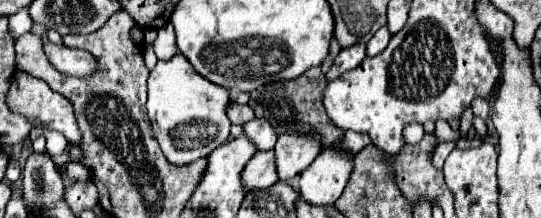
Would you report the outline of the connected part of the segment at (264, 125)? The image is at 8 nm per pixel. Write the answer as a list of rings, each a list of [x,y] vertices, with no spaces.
[[[254,117],[252,121],[248,121],[248,123],[244,125],[244,131],[246,131],[246,135],[256,143],[256,147],[258,147],[260,151],[274,149],[278,135],[276,135],[276,131],[274,131],[274,127],[270,125],[268,119]]]

